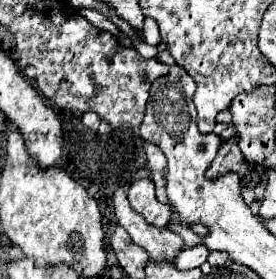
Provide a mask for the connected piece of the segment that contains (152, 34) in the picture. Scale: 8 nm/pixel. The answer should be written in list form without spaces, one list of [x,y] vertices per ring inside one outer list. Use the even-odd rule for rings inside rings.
[[[149,16],[145,18],[141,36],[143,36],[143,40],[145,40],[147,44],[151,44],[151,46],[157,46],[157,44],[161,42],[161,38],[159,38],[159,28],[157,28],[157,22],[155,22],[155,18],[149,18]]]

